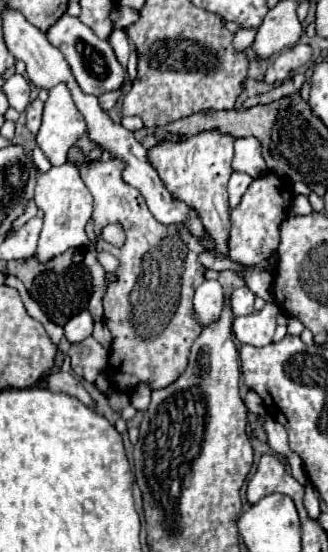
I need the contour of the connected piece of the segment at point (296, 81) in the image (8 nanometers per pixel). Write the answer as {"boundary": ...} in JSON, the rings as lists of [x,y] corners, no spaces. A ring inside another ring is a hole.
{"boundary":[[[295,73],[291,79],[287,79],[283,85],[271,89],[269,93],[263,93],[263,95],[257,95],[257,97],[251,97],[243,103],[245,109],[249,107],[255,107],[255,105],[267,105],[267,103],[273,103],[277,99],[283,99],[283,97],[289,97],[293,93],[299,93],[301,91],[301,85],[305,83],[305,75],[303,73]]]}

